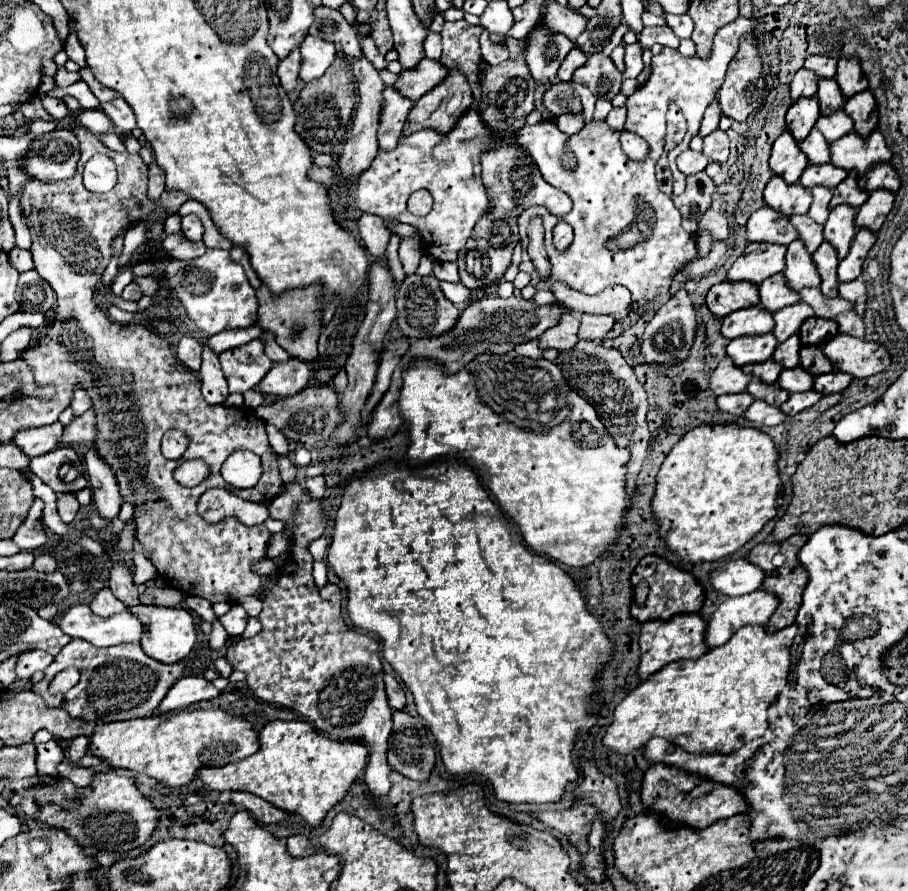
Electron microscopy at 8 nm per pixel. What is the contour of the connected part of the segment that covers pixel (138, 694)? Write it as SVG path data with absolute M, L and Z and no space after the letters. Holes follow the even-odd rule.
M72 639L62 651L54 657L54 661L44 671L44 679L32 685L36 695L42 695L48 707L60 707L68 711L72 717L110 723L110 721L124 721L134 717L150 717L160 701L166 697L168 689L184 675L186 661L178 663L160 663L148 657L138 643L124 643L116 647L94 647L84 639ZM68 667L76 667L80 671L80 681L68 693L50 695L48 683L52 677ZM94 689L94 691L92 691Z

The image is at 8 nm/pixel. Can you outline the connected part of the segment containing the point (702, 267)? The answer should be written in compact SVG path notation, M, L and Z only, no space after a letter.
M716 241L716 243L712 245L712 251L710 251L706 257L694 259L692 263L688 263L688 265L674 277L672 287L670 287L670 295L674 295L680 287L684 287L684 283L686 283L688 279L696 279L696 281L698 281L700 277L704 277L706 273L710 273L710 271L720 263L720 259L724 257L724 253L726 253L726 243Z

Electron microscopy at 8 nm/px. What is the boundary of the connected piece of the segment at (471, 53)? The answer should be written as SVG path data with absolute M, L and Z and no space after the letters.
M446 21L442 27L442 57L440 63L454 67L458 65L460 71L468 77L468 83L474 93L474 101L480 101L480 83L478 83L478 73L480 73L480 45L478 37L482 35L482 27L470 25L468 21Z

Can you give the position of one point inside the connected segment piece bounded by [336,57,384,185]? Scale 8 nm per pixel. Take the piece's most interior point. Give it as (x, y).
(360, 149)

